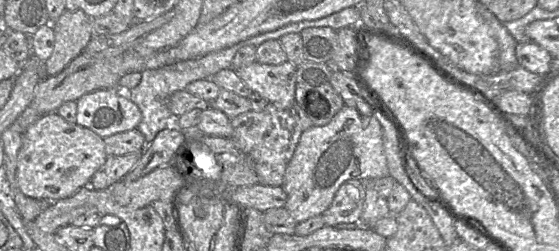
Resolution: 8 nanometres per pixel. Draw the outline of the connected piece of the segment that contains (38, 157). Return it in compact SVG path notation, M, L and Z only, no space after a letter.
M56 112L42 115L22 133L21 148L17 155L17 188L25 196L41 201L55 202L68 198L89 186L92 176L107 157L104 139L94 131L77 123L69 123Z

